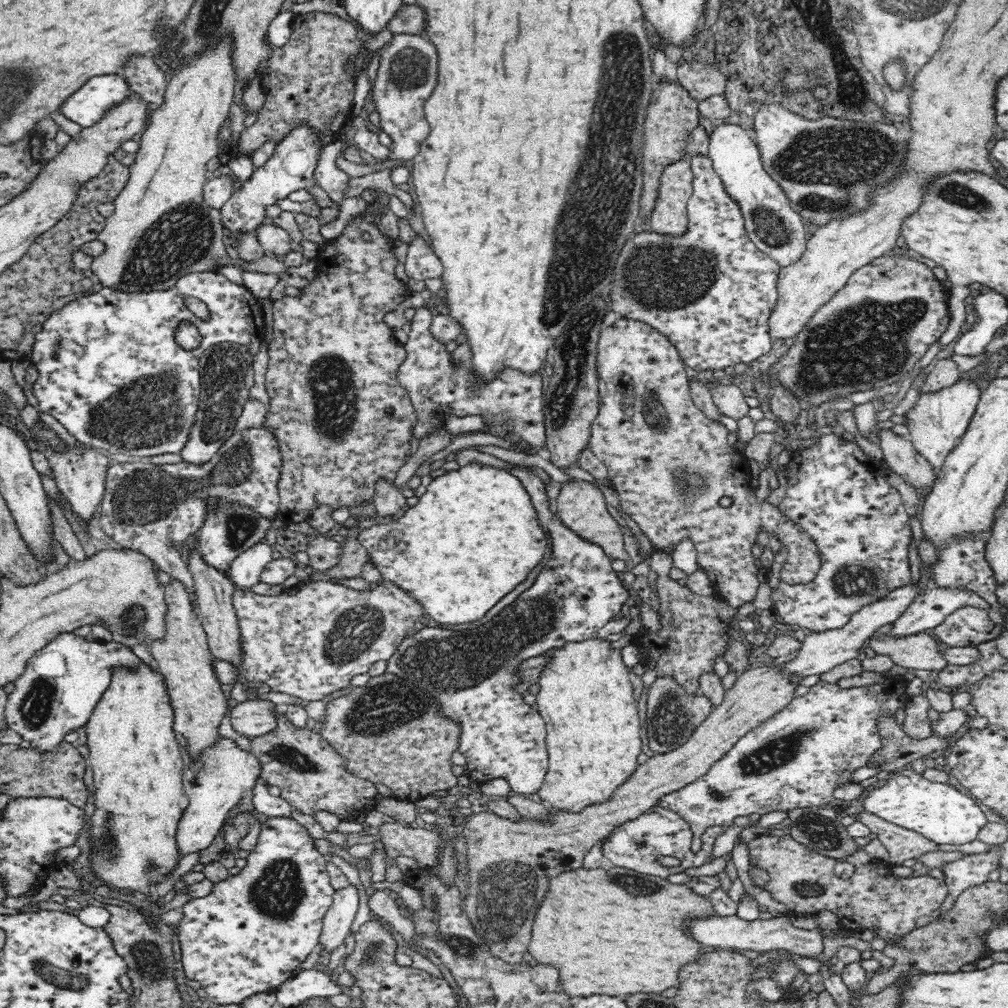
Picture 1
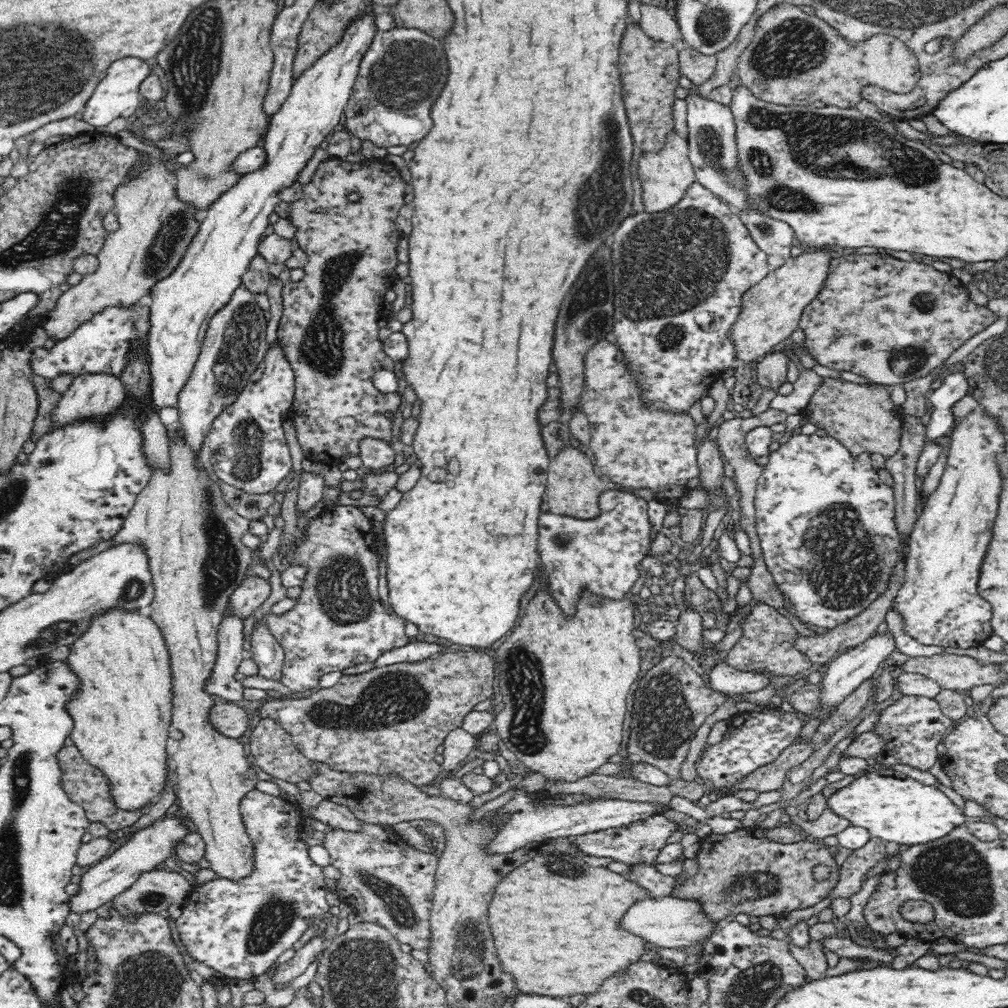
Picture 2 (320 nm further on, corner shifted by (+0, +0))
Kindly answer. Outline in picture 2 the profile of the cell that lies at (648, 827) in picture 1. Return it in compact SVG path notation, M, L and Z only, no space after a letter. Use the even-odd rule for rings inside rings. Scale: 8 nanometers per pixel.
M654 814L644 822L634 823L629 827L609 828L603 831L591 832L580 836L571 836L570 845L581 850L584 854L600 856L600 858L614 858L614 860L628 864L647 862L654 865L660 848L666 845L666 839L673 835L676 823L666 819L661 814Z

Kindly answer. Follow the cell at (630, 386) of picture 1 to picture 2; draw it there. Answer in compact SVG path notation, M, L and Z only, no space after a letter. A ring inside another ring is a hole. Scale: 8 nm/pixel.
M606 339L597 342L584 359L585 384L580 394L580 409L586 415L590 425L590 442L596 469L600 470L608 483L625 486L625 488L650 488L654 490L655 498L668 503L670 500L679 500L686 493L686 482L698 476L698 451L694 444L696 426L688 413L670 413L658 409L646 409L640 403L640 389L638 383L628 375L624 355L616 344Z

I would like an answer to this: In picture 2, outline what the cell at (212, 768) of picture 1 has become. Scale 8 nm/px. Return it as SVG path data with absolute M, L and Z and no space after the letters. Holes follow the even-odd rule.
M177 816L173 818L163 818L154 821L149 827L135 831L129 841L114 851L114 853L104 860L100 860L81 876L78 884L78 892L70 896L68 900L69 913L84 914L100 908L108 901L112 901L115 896L124 892L130 885L136 882L140 872L156 869L158 864L166 860L174 852L174 844L180 840L186 832L189 832L186 825L180 823Z

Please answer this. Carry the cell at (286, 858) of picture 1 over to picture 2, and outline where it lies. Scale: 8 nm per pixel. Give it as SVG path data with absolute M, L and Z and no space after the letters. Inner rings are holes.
M256 788L247 792L244 799L240 804L241 817L243 818L243 823L245 824L245 829L253 842L254 849L254 870L252 874L246 879L240 879L237 881L231 881L224 878L213 879L203 885L196 886L188 898L183 902L183 911L180 917L175 920L176 927L180 933L180 938L186 949L190 953L192 958L218 970L220 974L224 974L225 983L231 983L234 980L254 980L260 974L264 974L274 962L280 958L280 955L286 950L290 950L301 936L304 936L304 932L308 930L309 927L315 925L321 921L322 916L330 910L328 902L326 902L326 891L330 887L330 883L325 880L324 873L322 873L322 867L314 864L310 857L308 857L308 846L300 839L300 832L305 830L304 827L304 816L302 812L298 809L297 805L293 805L279 797L271 796L266 792L262 792Z

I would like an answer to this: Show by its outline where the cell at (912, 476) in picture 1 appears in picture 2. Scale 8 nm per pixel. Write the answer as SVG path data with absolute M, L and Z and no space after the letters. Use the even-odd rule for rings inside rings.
M821 377L818 388L807 402L806 407L800 411L800 416L806 418L807 422L811 422L820 430L825 430L826 435L839 440L853 456L861 454L882 454L884 458L892 457L896 454L901 445L903 433L903 419L898 412L898 404L892 401L891 392L883 383L874 383L869 381L866 383L855 383L846 381L842 378Z

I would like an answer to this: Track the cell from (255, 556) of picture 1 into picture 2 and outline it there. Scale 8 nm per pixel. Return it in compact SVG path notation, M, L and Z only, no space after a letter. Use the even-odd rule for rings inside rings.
M225 613L217 632L217 656L214 669L206 680L204 691L221 702L243 700L241 682L234 679L240 664L247 656L242 643L244 624L236 615Z

